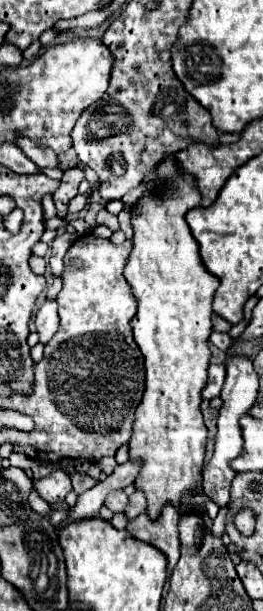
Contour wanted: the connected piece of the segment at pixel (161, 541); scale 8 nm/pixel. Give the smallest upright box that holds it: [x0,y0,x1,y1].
[127,503,179,573]

